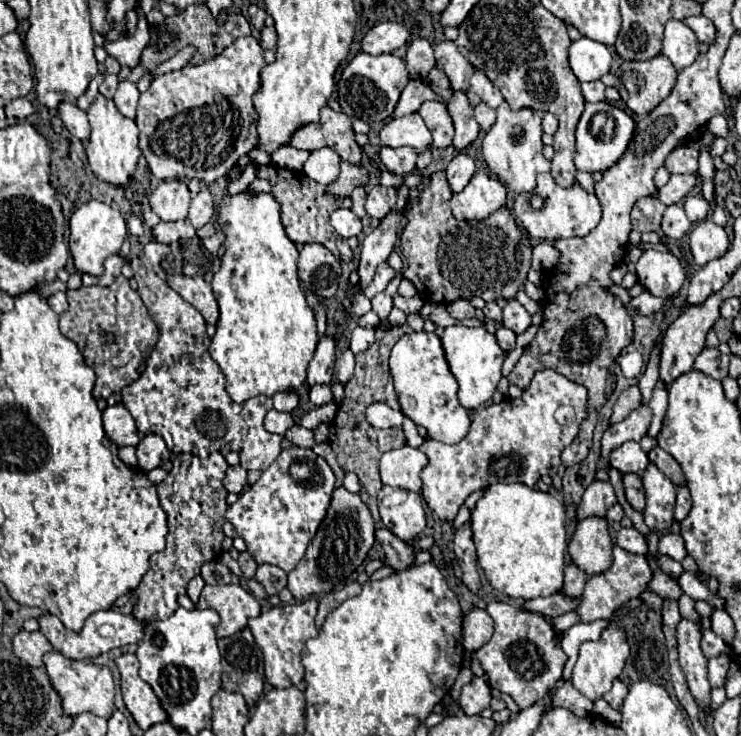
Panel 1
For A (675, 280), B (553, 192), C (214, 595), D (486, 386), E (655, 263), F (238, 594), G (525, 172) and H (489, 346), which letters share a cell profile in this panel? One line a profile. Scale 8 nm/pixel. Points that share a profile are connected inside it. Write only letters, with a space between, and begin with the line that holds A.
A E
B
C F
D H
G

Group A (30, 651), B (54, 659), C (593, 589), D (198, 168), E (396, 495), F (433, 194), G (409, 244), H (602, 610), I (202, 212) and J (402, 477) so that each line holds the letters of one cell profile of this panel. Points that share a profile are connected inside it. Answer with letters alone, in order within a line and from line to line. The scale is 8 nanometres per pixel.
A
B
C H
D
E
F G
I
J

